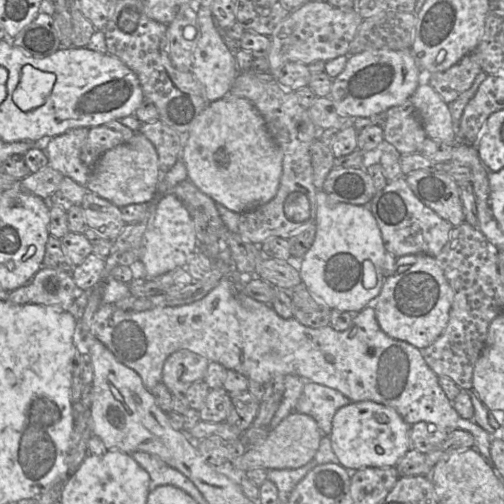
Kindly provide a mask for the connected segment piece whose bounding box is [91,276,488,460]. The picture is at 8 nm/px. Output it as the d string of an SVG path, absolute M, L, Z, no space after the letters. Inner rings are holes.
M109 276L102 295L102 304L93 318L91 332L122 364L140 376L144 386L149 391L162 381L162 369L165 360L179 349L189 349L209 361L220 363L228 370L234 366L241 367L241 358L244 357L246 360L257 362L257 365L262 368L267 368L265 372L271 374L271 377L273 374L284 376L283 396L270 421L270 430L274 429L291 412L296 411L296 404L304 383L310 381L341 392L351 402L369 400L391 407L410 426L418 422L427 422L448 431L468 431L475 440L473 448L486 460L485 447L486 442L488 442L488 432L474 420L464 419L458 414L442 390L438 375L425 362L418 348L406 341L393 339L382 331L374 310L377 297L370 301L370 307L365 307L354 314L352 322L346 330L337 331L330 324L321 328L311 328L303 325L294 317L284 319L276 313L271 305L257 301L244 293L234 294L226 280L221 280L219 285L203 298L179 306L158 306L149 310L134 312L121 310L114 304L130 296L134 295L131 294L128 284Z

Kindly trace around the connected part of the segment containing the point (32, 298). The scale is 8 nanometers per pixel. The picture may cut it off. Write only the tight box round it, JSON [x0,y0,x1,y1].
[7,267,78,311]

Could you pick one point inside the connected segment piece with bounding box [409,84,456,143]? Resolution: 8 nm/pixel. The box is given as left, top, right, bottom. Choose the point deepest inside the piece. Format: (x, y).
(433, 111)

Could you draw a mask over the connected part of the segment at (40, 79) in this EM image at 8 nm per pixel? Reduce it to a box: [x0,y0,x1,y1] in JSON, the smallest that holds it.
[13,64,56,111]

